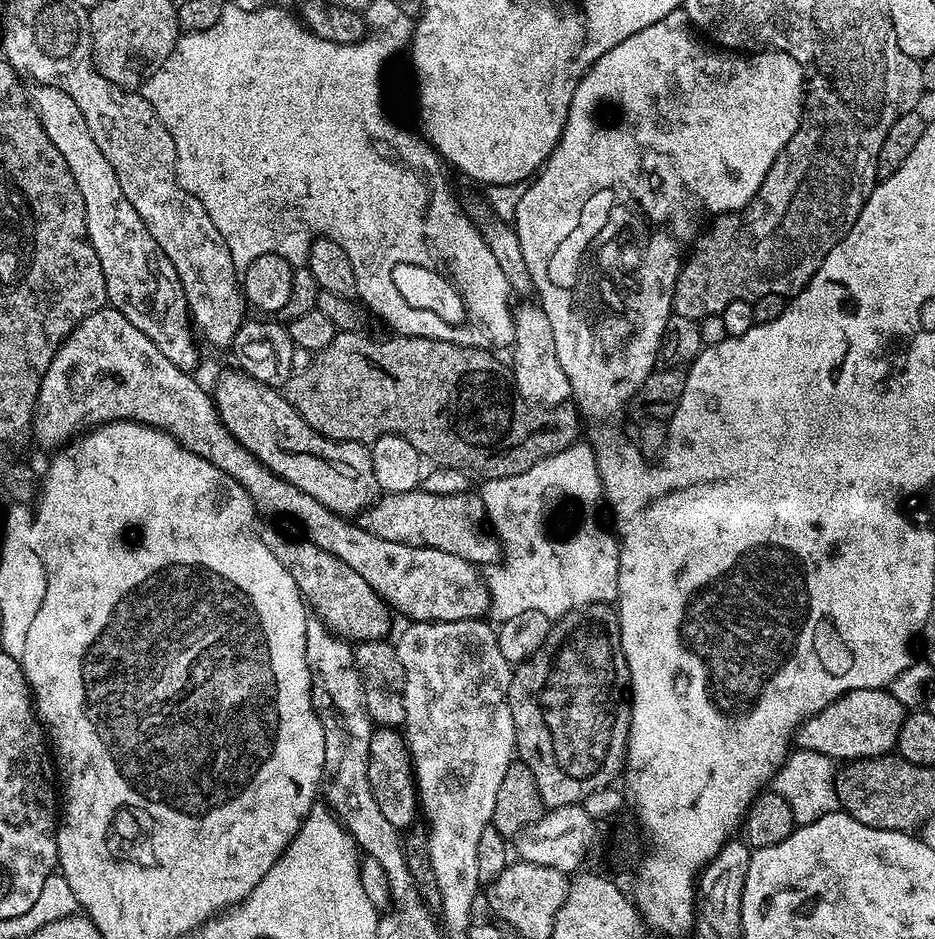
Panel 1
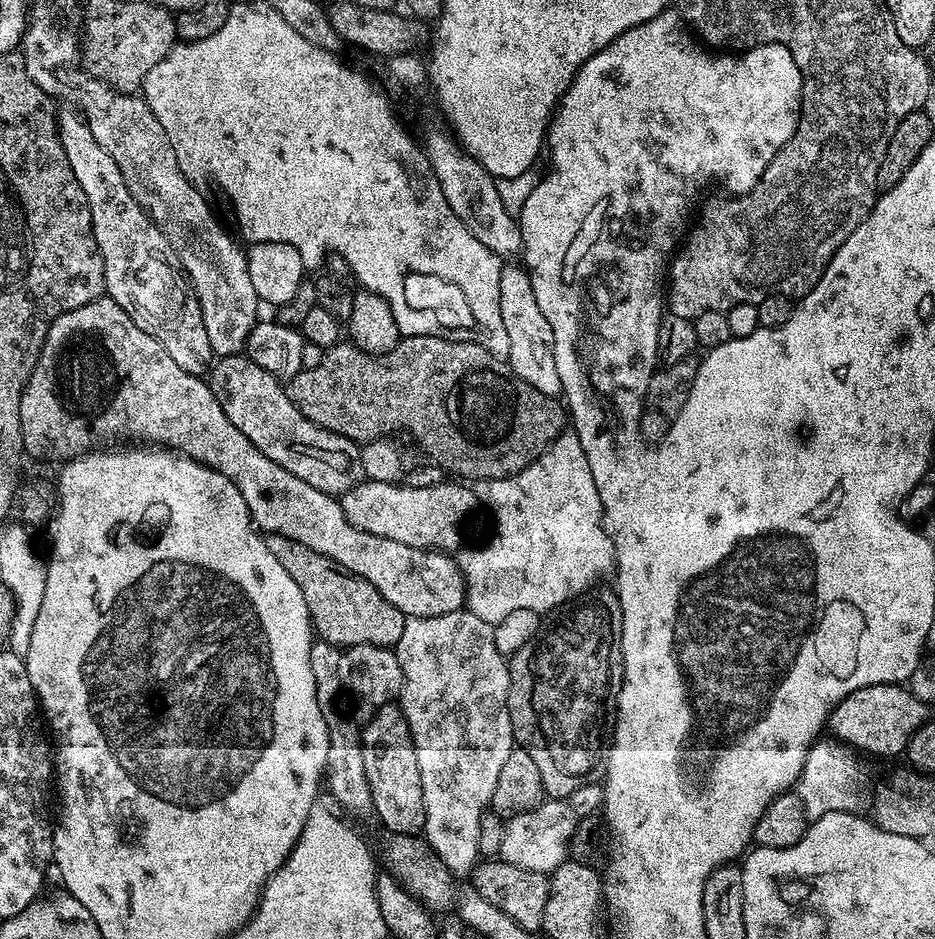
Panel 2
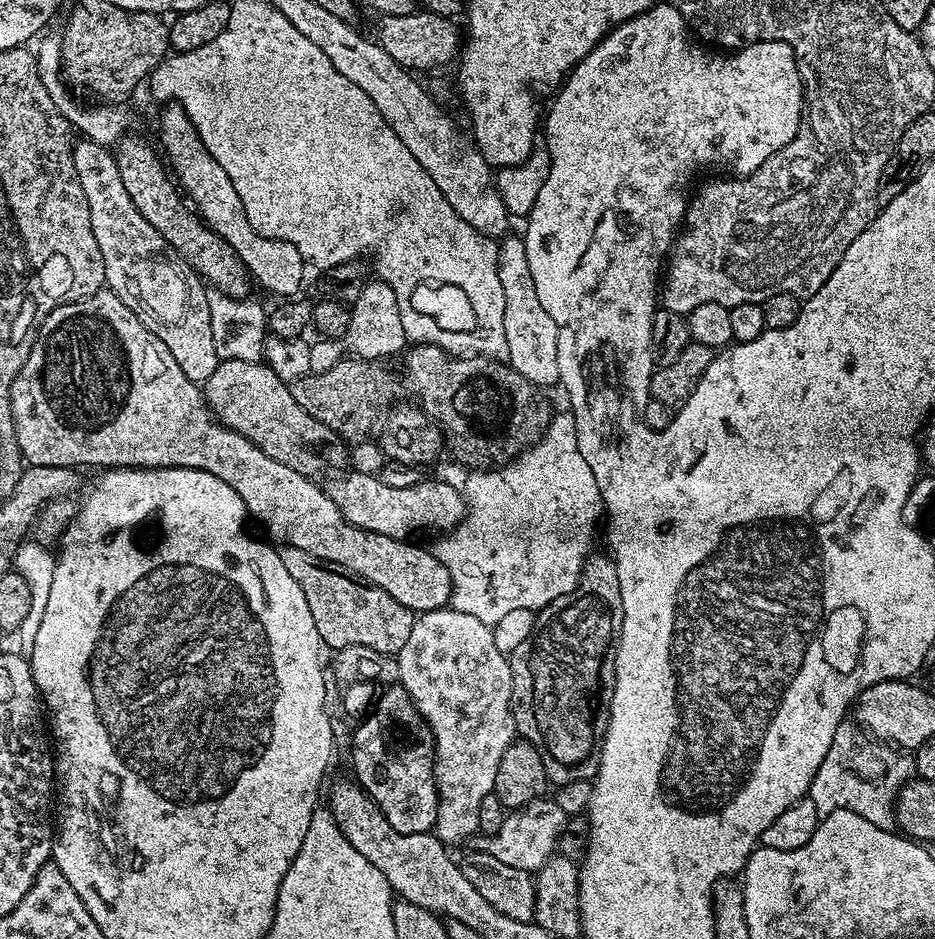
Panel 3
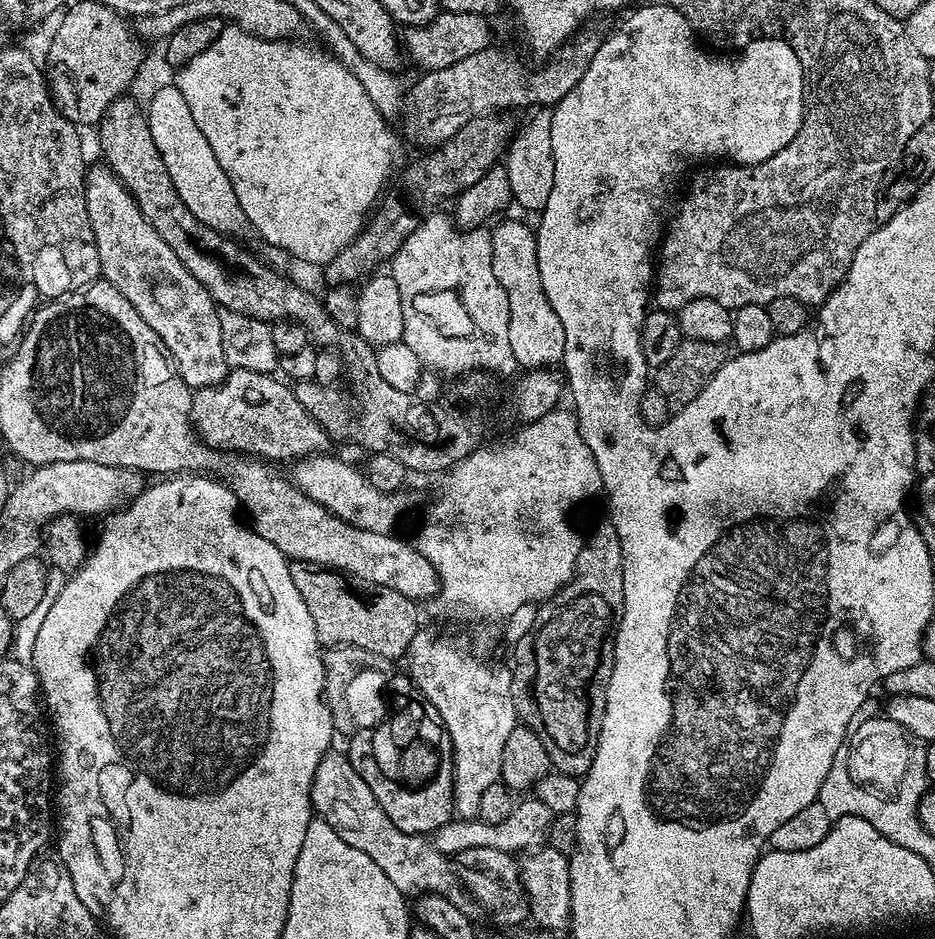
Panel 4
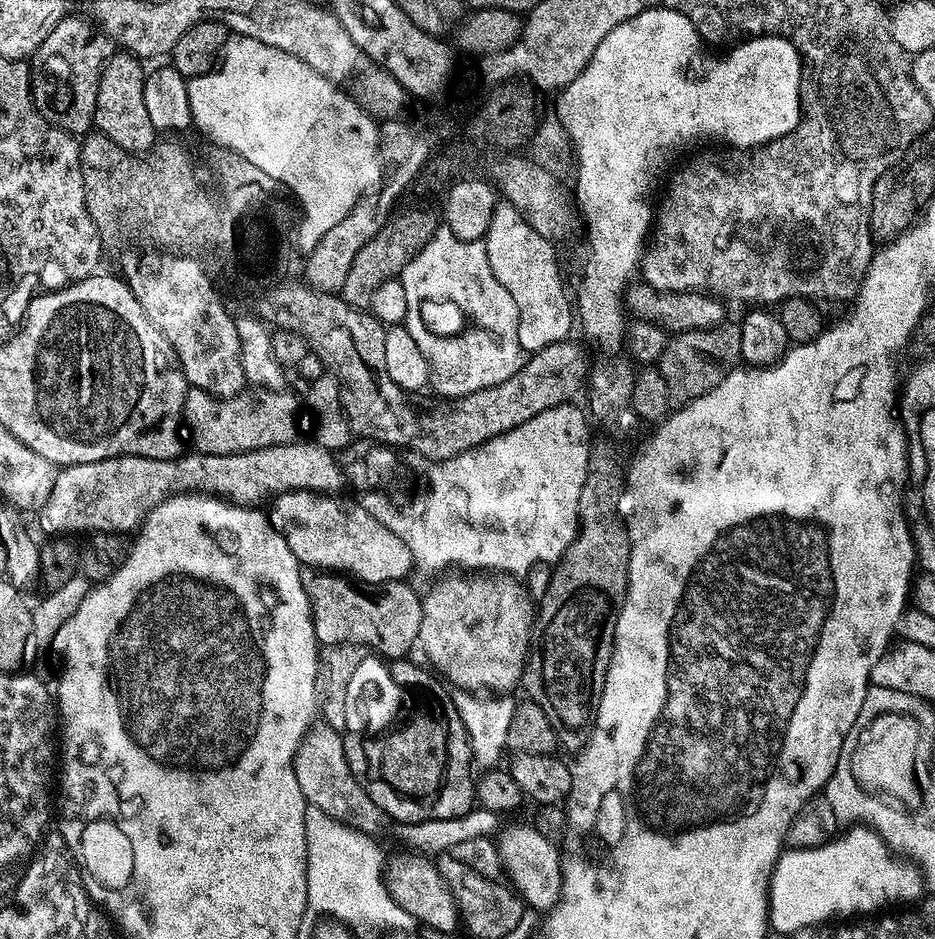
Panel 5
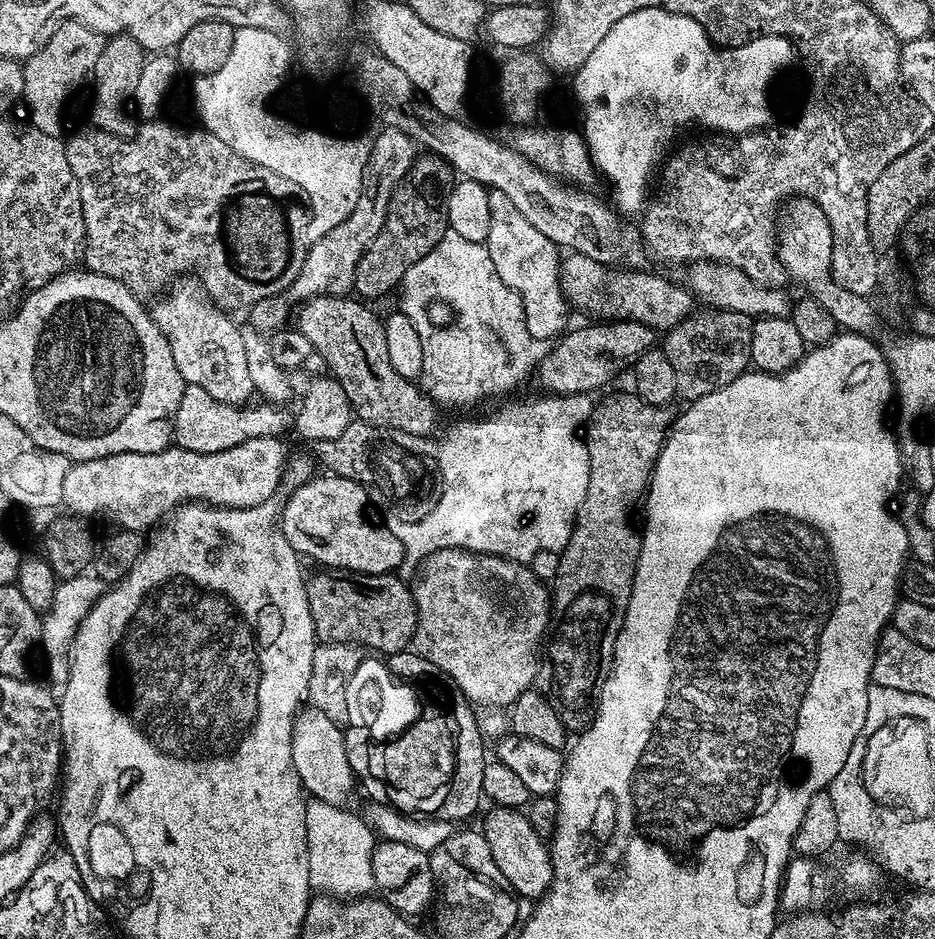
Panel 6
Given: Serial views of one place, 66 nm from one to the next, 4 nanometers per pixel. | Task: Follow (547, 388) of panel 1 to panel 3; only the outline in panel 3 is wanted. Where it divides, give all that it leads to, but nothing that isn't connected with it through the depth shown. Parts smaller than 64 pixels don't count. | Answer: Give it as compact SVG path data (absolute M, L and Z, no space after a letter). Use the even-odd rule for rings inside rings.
M508 234L499 241L498 247L498 282L502 282L502 298L506 298L504 325L506 326L506 346L508 347L507 363L511 364L522 378L531 384L545 386L555 385L560 378L558 370L558 326L546 310L542 310L542 302L538 302L538 290L534 290L534 278L530 278L530 262L526 262L526 246L519 235Z

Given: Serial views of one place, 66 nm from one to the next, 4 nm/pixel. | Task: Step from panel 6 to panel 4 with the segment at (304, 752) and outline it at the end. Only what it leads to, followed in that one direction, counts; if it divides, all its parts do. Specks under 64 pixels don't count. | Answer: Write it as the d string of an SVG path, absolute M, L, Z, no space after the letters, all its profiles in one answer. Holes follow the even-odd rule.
M336 751L325 752L314 770L312 806L315 815L330 822L330 826L338 830L338 838L354 846L354 850L362 850L362 854L374 858L382 874L386 874L386 878L390 878L390 882L394 882L400 892L445 896L454 902L454 906L458 906L458 910L462 910L462 914L475 917L478 905L461 884L453 861L440 853L431 839L398 830L398 826L386 818L386 810L378 806L378 798L374 798L374 790L366 786L362 774L354 770L343 751Z

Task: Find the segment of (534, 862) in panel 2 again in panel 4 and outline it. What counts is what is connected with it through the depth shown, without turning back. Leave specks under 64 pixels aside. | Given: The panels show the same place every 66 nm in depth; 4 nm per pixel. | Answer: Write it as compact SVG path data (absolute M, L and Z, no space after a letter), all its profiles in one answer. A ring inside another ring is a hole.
M535 796L524 799L516 804L509 817L504 818L502 822L486 823L485 820L479 818L456 818L448 821L433 833L433 844L440 853L447 856L455 856L462 850L477 849L478 846L486 846L488 849L502 850L513 854L518 854L521 849L521 852L526 852L541 847L547 839L548 828L554 813Z

